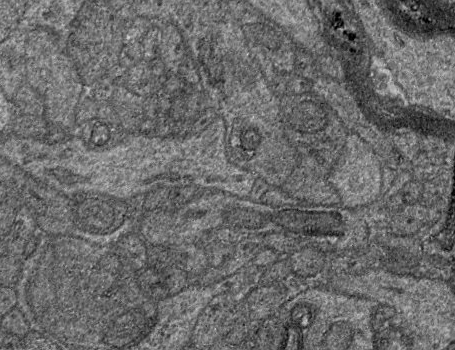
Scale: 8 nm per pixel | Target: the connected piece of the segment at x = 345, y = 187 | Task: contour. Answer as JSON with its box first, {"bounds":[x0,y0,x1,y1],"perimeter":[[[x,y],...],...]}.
{"bounds":[328,131,382,209],"perimeter":[[[348,131],[344,147],[328,175],[328,181],[339,193],[341,205],[355,209],[371,204],[380,197],[382,161],[370,144],[356,132]]]}

